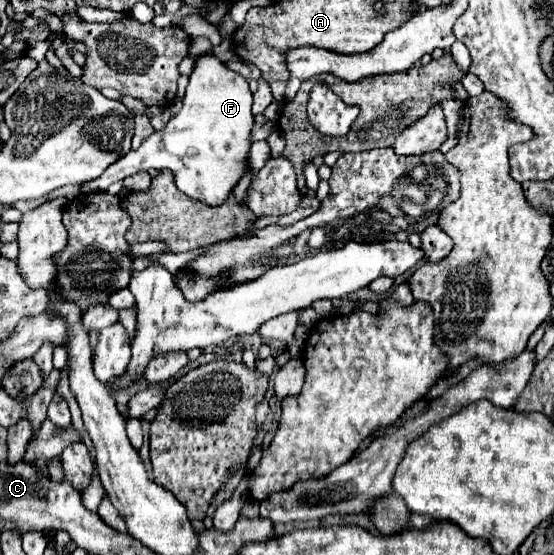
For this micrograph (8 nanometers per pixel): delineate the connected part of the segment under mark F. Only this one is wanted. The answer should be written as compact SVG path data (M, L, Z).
M213 54L197 58L181 110L169 118L165 128L155 130L151 136L147 136L139 150L131 150L125 154L125 158L121 158L121 162L109 166L103 176L85 182L79 194L105 192L109 184L121 182L125 176L151 168L167 168L173 172L173 180L183 194L207 206L221 206L239 184L243 174L249 170L249 150L253 144L251 102L253 98L249 84L243 76L225 68L225 64L219 62Z

